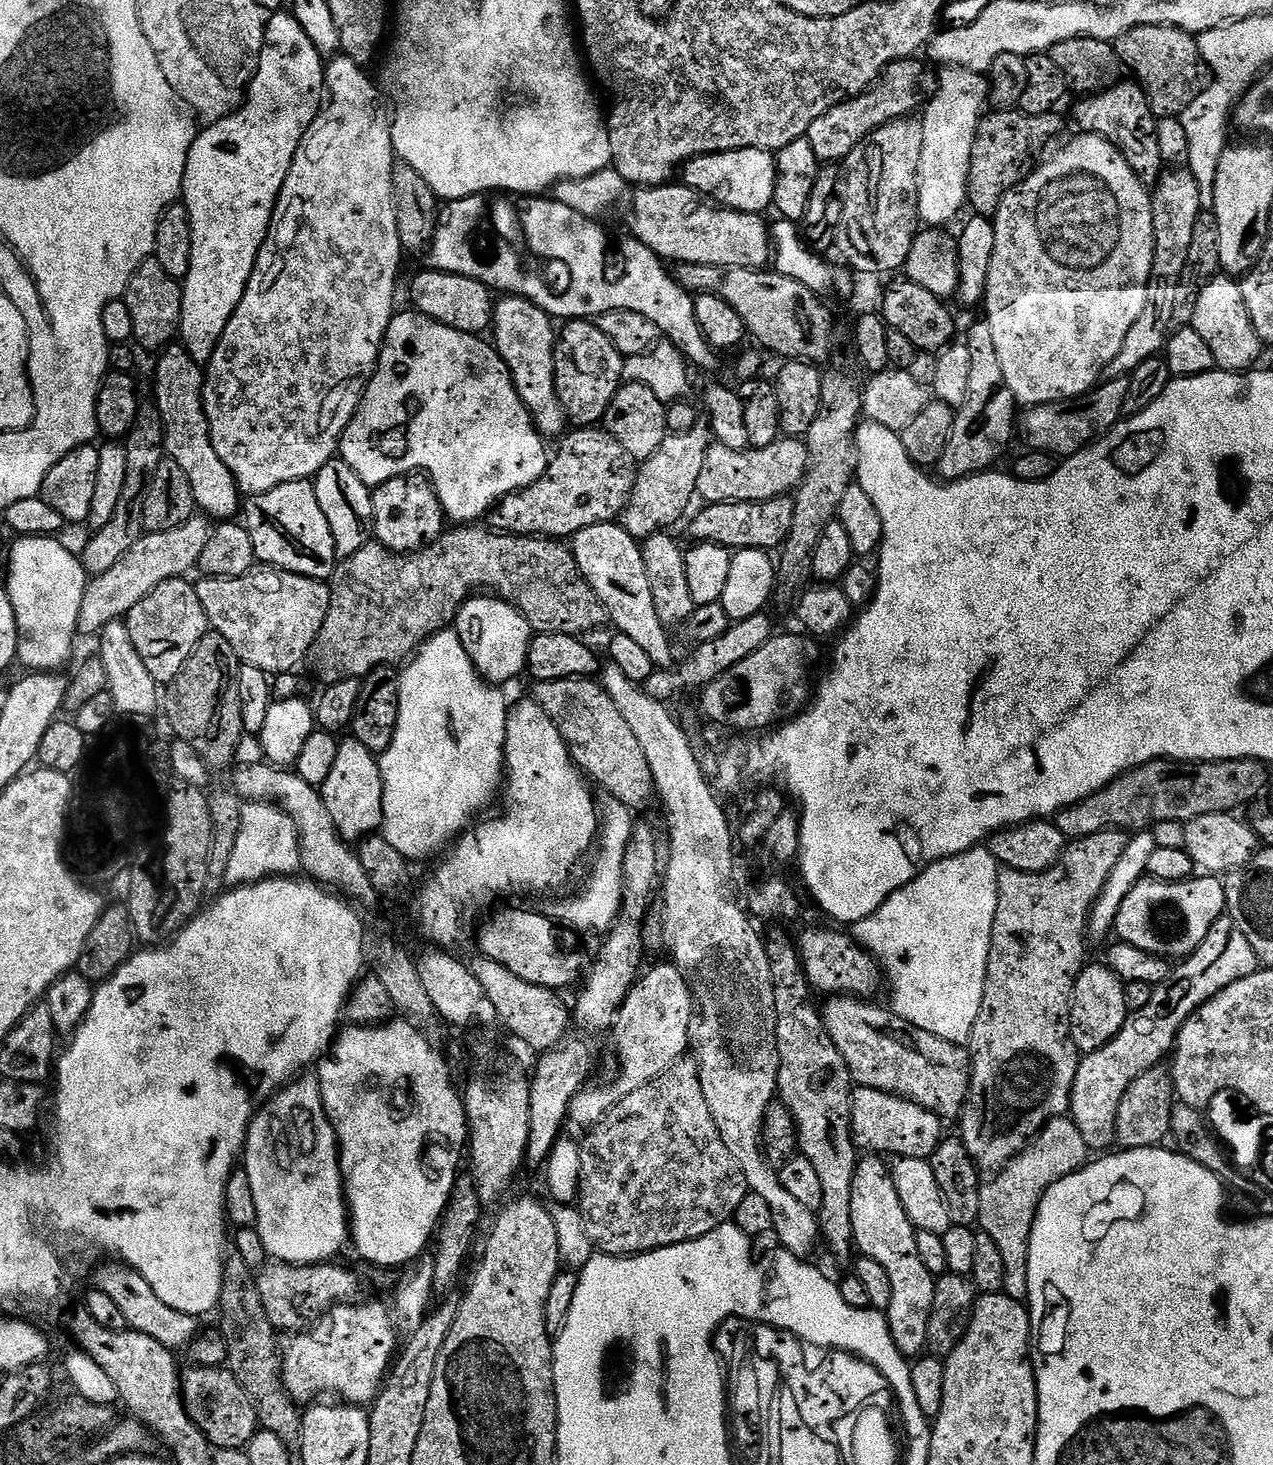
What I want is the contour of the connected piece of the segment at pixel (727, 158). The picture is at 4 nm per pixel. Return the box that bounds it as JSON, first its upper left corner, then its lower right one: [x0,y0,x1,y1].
[682,148,776,214]

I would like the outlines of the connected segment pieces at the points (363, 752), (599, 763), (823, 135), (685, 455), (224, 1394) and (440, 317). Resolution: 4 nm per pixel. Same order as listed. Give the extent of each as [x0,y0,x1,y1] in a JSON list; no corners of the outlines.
[[320,738,384,842],[531,676,656,810],[807,59,936,162],[622,422,709,542],[180,1367,258,1449],[411,270,494,336]]

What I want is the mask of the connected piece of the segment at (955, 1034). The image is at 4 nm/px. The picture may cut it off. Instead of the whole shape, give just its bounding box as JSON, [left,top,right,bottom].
[850,846,1001,1046]

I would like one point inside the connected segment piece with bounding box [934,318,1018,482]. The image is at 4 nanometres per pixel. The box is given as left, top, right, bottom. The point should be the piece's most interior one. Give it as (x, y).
(984, 425)

